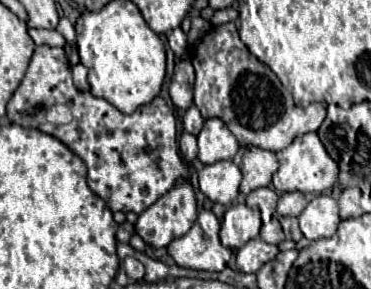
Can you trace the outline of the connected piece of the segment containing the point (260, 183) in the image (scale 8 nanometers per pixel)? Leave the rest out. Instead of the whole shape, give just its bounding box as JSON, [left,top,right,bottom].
[233,147,279,195]

